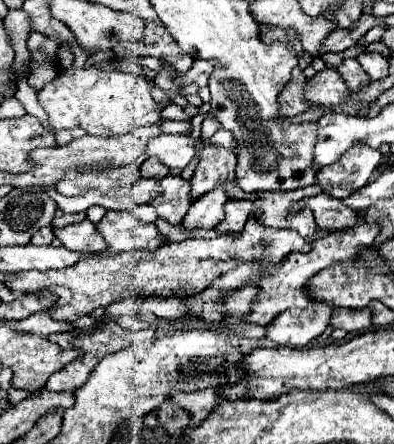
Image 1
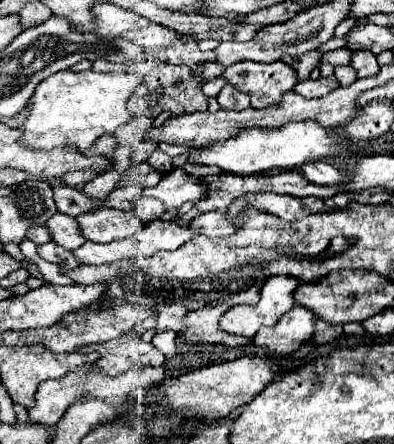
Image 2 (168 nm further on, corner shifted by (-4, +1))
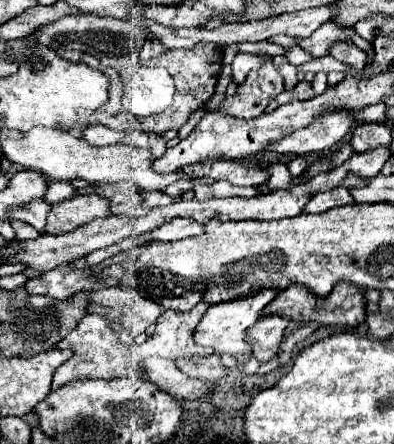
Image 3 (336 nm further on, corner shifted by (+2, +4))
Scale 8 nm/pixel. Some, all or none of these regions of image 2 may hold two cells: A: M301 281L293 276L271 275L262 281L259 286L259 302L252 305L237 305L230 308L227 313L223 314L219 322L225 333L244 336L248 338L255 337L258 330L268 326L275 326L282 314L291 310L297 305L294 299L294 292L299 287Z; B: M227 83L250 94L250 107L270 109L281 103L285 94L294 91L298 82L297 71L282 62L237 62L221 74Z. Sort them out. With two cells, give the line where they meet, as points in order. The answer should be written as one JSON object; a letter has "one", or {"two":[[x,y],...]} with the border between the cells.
{"A":"one","B":"one"}

